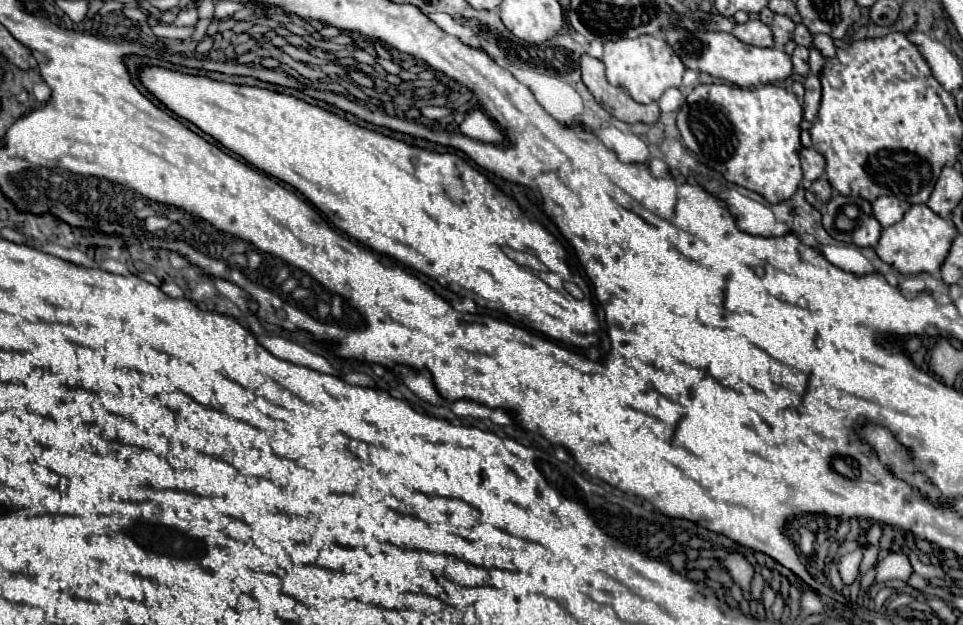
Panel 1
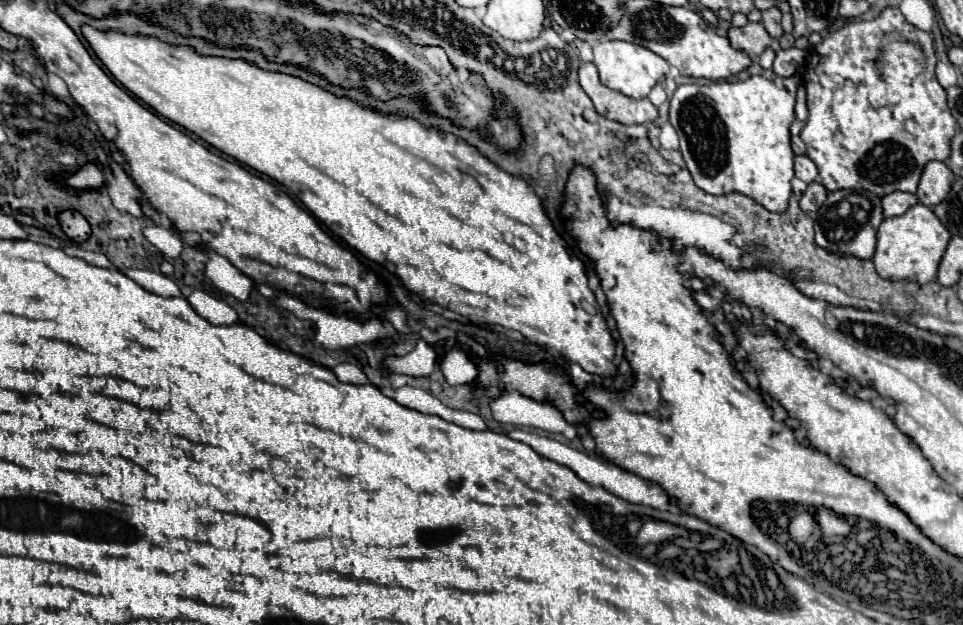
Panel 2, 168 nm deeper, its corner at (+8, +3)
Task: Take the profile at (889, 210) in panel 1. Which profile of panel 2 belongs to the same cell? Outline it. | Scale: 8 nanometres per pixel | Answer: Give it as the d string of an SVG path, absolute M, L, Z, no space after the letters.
M892 192L888 196L882 198L882 210L884 210L884 218L890 216L900 216L904 214L910 206L914 206L918 200L914 194L906 194L906 192Z

